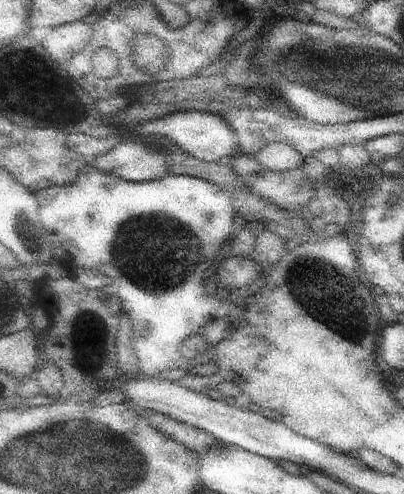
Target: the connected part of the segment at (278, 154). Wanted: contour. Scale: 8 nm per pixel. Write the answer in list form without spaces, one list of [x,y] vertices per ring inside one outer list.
[[[270,142],[256,154],[257,159],[266,168],[273,171],[284,171],[303,166],[304,158],[300,152],[286,142]]]

